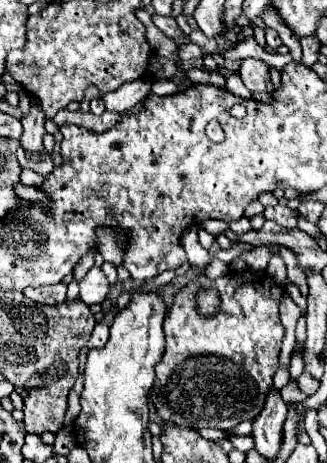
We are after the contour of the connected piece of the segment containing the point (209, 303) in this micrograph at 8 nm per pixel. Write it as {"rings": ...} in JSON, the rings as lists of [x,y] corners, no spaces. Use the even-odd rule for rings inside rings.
{"rings":[[[200,288],[196,292],[196,306],[204,318],[212,318],[216,314],[216,310],[220,308],[220,294],[216,294],[214,290],[208,290],[208,288]]]}

